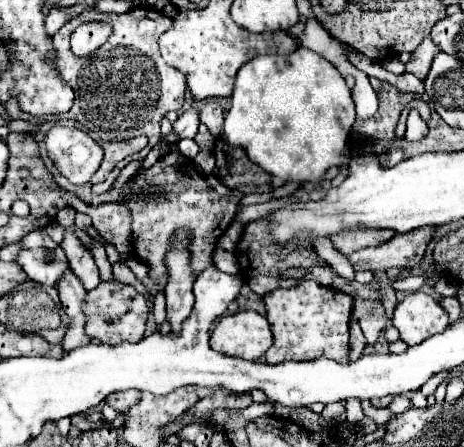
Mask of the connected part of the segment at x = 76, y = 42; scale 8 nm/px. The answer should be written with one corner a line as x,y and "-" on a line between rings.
108,22
104,24
82,24
78,26
70,36
70,48
78,57
92,54
92,50
98,50
112,34
112,26

